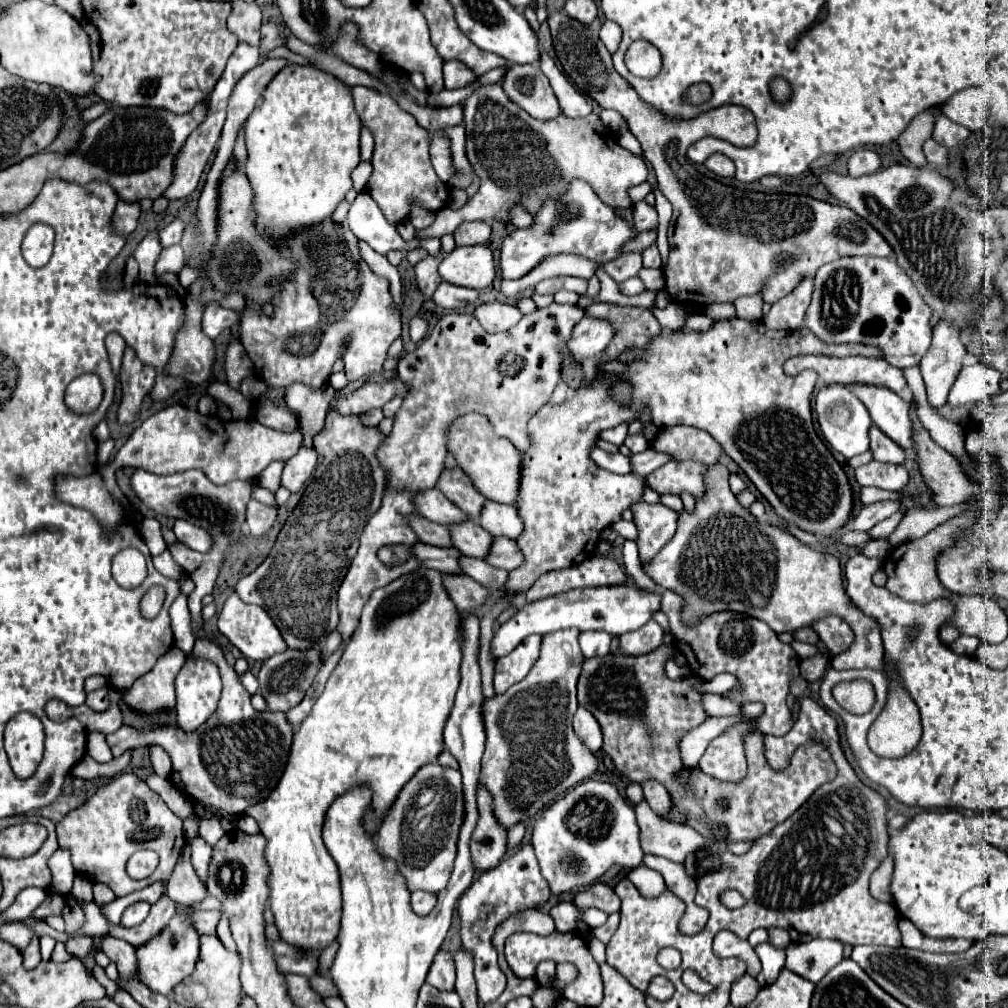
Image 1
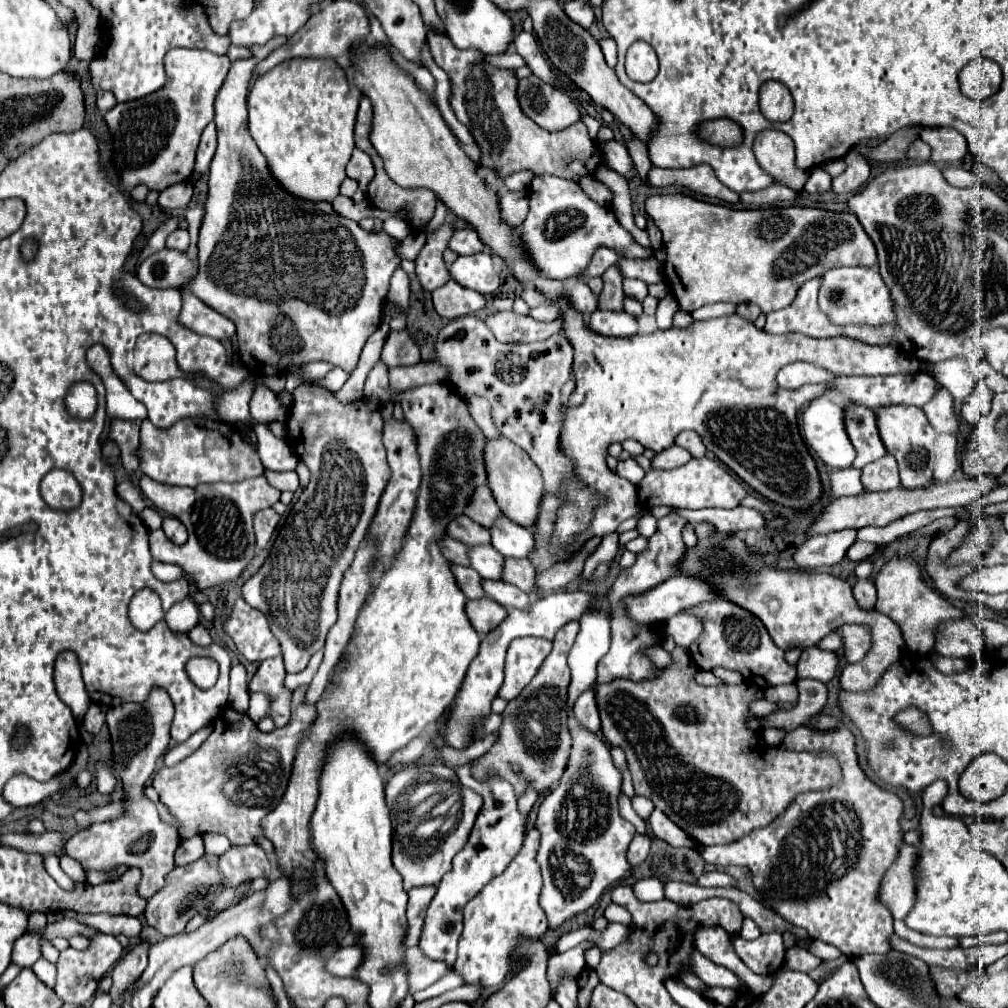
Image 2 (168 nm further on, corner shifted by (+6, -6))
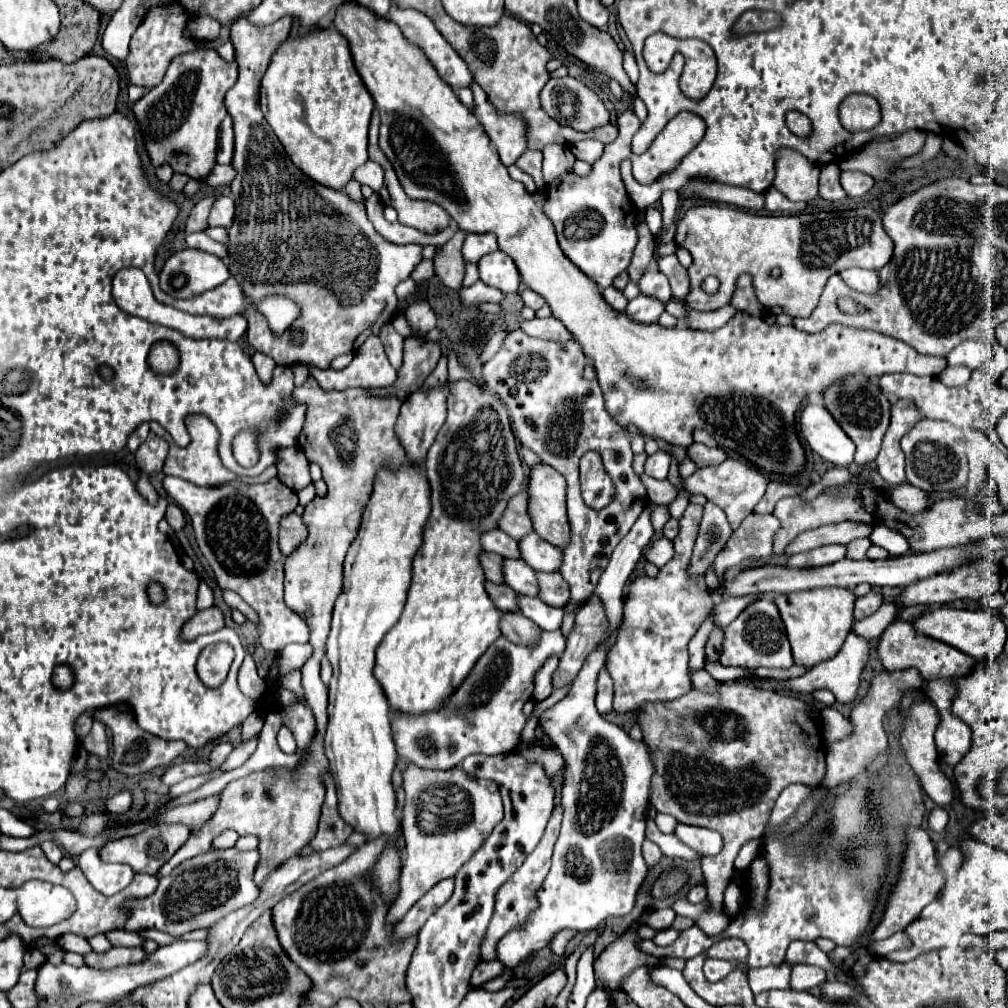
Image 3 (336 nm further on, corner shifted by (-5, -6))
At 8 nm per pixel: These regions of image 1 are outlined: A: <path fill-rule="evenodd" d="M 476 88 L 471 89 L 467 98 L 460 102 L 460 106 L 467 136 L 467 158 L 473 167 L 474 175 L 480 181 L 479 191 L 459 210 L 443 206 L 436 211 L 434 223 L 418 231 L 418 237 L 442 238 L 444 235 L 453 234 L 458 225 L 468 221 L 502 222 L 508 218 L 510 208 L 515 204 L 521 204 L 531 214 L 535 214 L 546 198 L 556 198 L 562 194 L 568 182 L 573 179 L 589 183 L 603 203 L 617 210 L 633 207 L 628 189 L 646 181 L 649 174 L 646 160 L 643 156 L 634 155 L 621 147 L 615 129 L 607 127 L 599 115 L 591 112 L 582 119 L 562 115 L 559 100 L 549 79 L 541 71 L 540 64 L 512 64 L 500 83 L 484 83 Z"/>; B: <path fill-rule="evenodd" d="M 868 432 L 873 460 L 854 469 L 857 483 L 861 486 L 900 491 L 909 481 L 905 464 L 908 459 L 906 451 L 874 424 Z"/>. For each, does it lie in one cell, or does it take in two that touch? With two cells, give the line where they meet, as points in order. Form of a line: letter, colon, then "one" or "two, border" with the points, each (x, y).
A: two, border (500, 83), (504, 93), (533, 117), (549, 120), (562, 115)
B: two, border (873, 460), (878, 459), (895, 464), (904, 463)

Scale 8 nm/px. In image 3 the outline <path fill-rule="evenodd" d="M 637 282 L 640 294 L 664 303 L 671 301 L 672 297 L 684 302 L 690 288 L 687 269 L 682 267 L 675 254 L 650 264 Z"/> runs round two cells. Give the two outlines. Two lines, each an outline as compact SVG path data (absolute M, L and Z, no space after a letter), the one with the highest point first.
M675 254L666 255L655 262L660 272L668 277L672 296L684 302L690 288L687 269L682 267Z
M656 262L649 265L649 268L638 281L640 294L648 295L659 301L667 303L673 297L668 277L660 272Z

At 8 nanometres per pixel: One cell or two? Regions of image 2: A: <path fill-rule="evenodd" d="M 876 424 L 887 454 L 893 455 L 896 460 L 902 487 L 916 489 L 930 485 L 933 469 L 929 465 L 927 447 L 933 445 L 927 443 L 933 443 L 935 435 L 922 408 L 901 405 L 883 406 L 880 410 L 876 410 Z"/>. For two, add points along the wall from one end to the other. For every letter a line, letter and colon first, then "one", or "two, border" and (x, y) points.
A: one

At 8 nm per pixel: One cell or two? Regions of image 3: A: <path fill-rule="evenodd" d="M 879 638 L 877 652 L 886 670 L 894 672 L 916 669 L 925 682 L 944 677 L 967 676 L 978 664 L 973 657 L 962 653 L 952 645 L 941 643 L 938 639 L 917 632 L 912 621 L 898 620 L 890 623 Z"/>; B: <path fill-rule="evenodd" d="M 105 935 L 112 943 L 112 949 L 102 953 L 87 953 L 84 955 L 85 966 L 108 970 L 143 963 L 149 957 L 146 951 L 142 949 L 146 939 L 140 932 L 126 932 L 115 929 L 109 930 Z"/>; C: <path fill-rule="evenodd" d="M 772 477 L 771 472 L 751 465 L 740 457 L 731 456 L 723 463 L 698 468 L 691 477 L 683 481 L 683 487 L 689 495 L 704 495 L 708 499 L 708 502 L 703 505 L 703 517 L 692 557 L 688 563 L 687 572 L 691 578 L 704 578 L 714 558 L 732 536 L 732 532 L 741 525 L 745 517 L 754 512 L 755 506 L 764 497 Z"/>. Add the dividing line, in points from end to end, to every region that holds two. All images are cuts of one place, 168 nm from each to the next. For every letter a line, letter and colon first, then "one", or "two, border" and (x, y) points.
A: one
B: two, border (113, 946), (127, 946), (141, 947)
C: two, border (708, 502), (713, 502), (724, 513), (732, 531)

